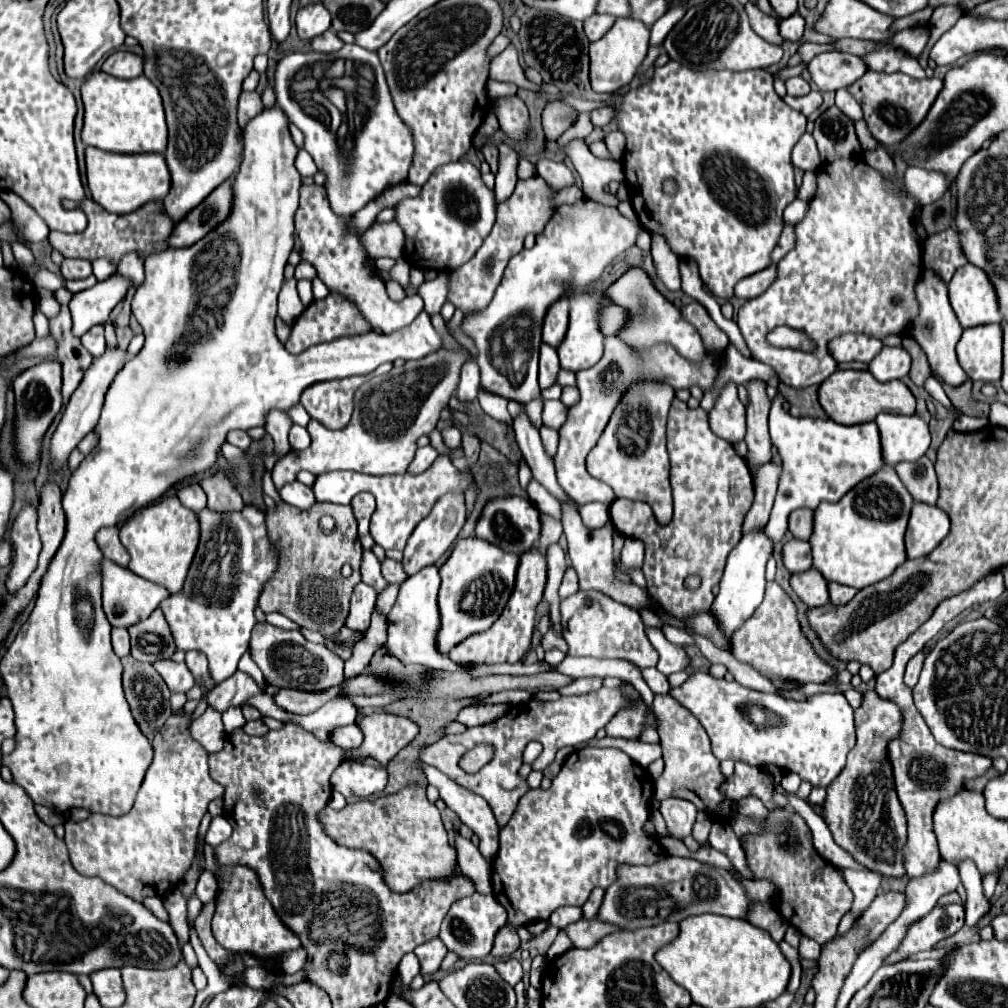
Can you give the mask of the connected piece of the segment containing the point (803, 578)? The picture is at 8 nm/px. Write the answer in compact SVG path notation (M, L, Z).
M809 568L807 572L793 574L791 576L791 586L797 592L797 596L813 606L825 606L829 602L829 592L827 592L827 582L823 576L817 572L817 568Z

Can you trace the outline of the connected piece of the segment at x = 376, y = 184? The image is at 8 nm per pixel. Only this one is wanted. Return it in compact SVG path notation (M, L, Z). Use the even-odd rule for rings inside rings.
M345 44L339 52L335 54L319 54L319 52L293 52L287 54L275 70L275 82L273 82L273 90L275 90L275 98L279 108L285 112L285 116L289 118L289 122L293 122L305 136L303 148L313 156L315 164L319 170L323 170L327 174L327 194L329 194L329 202L335 214L339 216L349 216L355 214L357 210L361 210L367 202L371 202L373 198L377 198L385 188L393 186L393 184L401 184L405 182L405 176L409 172L409 164L413 162L413 134L409 132L407 124L397 116L389 86L385 82L385 74L383 68L379 64L377 52L369 52L357 44ZM339 58L347 58L353 62L355 70L359 74L355 74L357 88L355 88L355 100L349 98L347 102L347 112L341 114L333 104L325 102L317 102L313 92L309 92L309 74L313 70L315 64L325 64L325 62L335 62Z

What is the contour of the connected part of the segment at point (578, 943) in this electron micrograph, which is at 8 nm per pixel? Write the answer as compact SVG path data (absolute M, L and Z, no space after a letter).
M577 920L577 924L569 924L569 928L565 928L565 934L569 936L569 940L573 942L575 948L591 948L597 940L601 940L603 936L611 934L619 930L617 926L599 922L599 920Z

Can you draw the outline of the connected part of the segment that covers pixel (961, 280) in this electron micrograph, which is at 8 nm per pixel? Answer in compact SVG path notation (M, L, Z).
M965 264L965 268L955 272L949 282L949 300L963 328L1001 322L993 282L973 264Z

